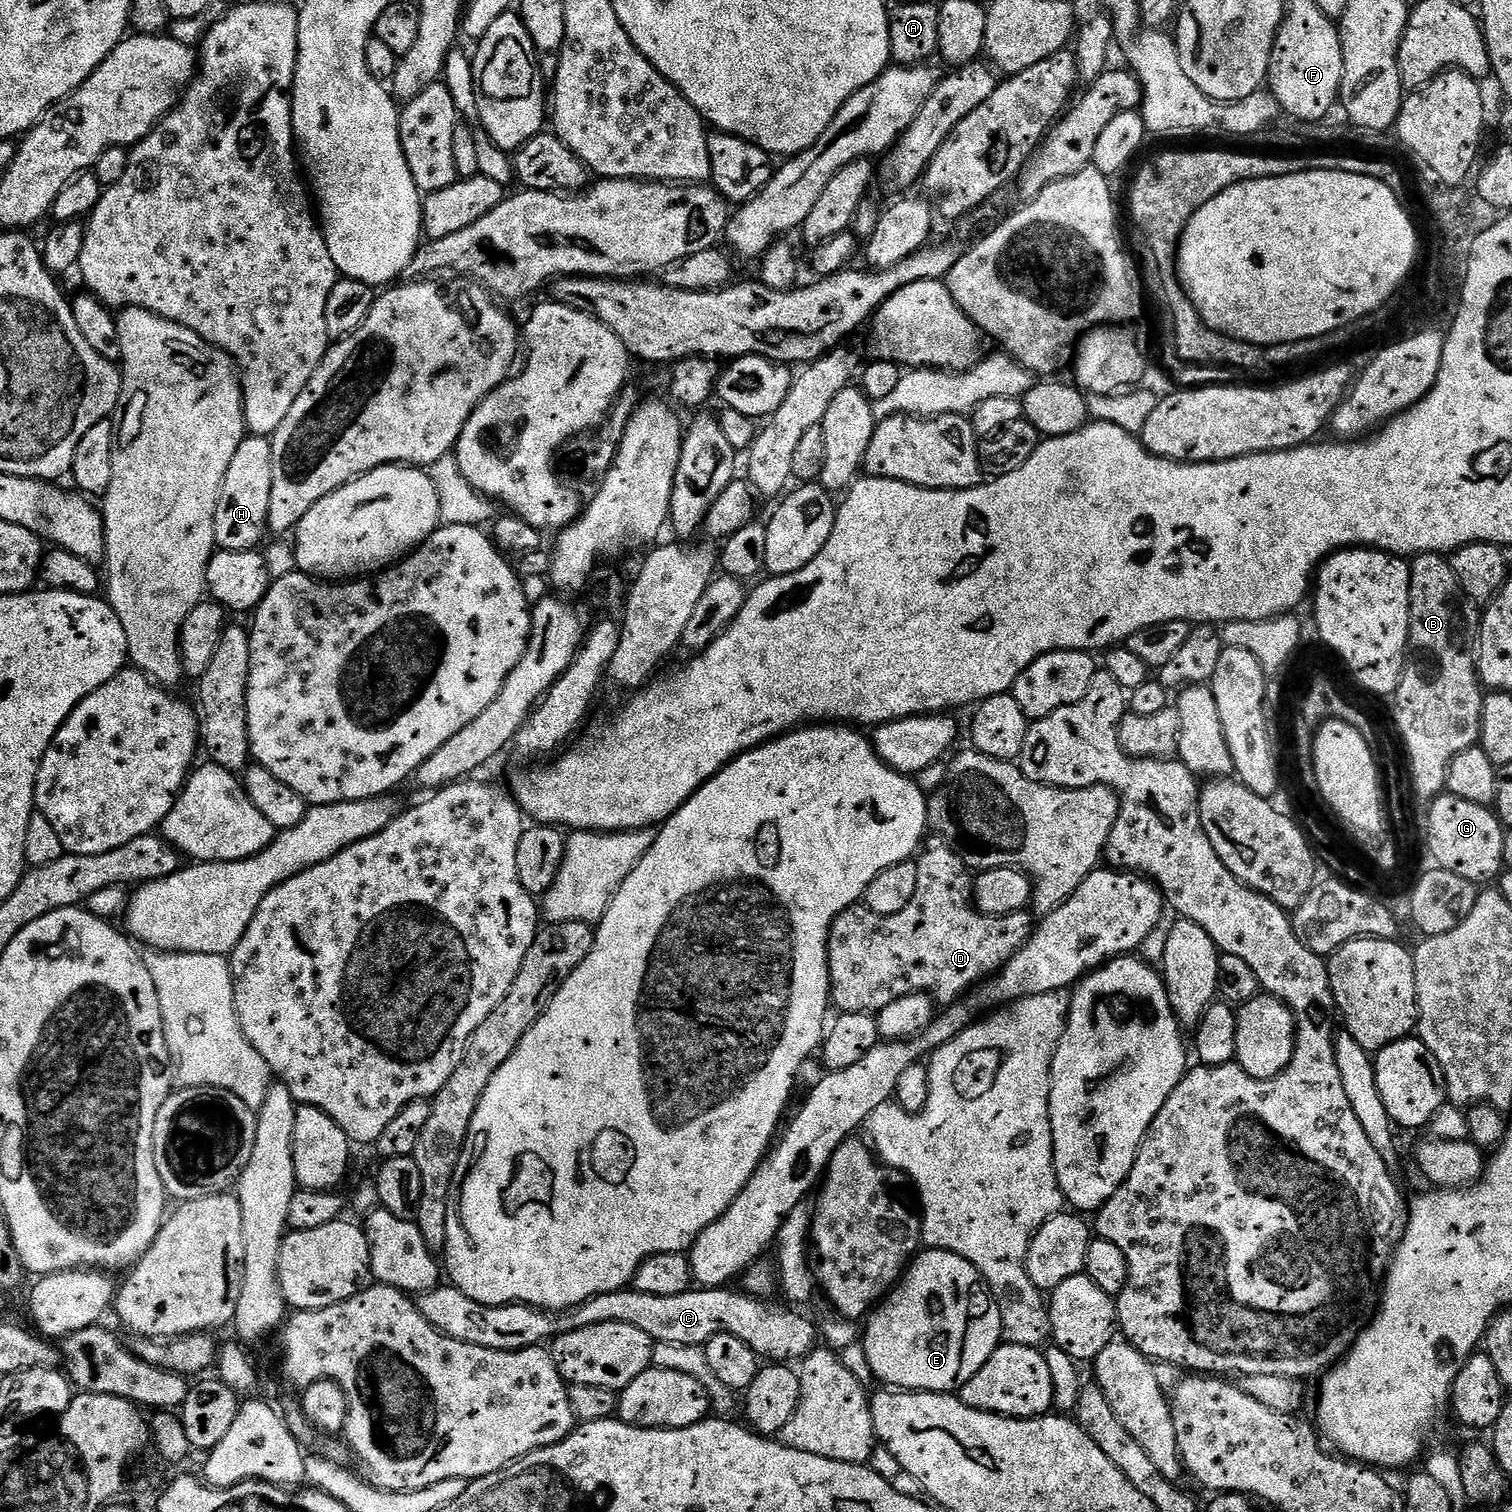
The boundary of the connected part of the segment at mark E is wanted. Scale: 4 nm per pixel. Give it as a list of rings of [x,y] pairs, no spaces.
[[[937,1248],[921,1251],[909,1263],[904,1275],[879,1301],[866,1323],[862,1328],[862,1344],[864,1340],[864,1360],[869,1370],[884,1383],[881,1385],[909,1392],[955,1393],[986,1366],[1004,1334],[1000,1301],[984,1281],[984,1275],[966,1258]]]

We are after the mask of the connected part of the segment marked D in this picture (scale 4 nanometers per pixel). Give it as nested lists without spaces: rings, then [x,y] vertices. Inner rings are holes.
[[[933,835],[931,839],[927,841],[927,844],[929,843],[928,849],[926,849],[926,844],[926,847],[919,853],[916,860],[916,865],[918,866],[918,887],[915,888],[914,898],[910,898],[910,906],[906,906],[906,910],[901,910],[898,914],[883,916],[882,914],[874,914],[874,910],[869,908],[853,906],[834,918],[832,929],[828,935],[828,973],[832,979],[831,1003],[835,1007],[837,1004],[837,1009],[840,1012],[870,1012],[878,1014],[886,1006],[890,1006],[890,1002],[894,1002],[903,996],[908,996],[912,992],[922,992],[931,996],[937,1005],[951,1006],[963,997],[960,995],[967,988],[974,987],[976,983],[979,985],[981,982],[987,981],[989,976],[996,975],[1008,959],[1032,937],[1034,916],[1031,911],[1011,912],[1008,916],[987,916],[985,912],[980,911],[974,903],[974,876],[968,865],[964,863],[962,857],[941,836]]]

